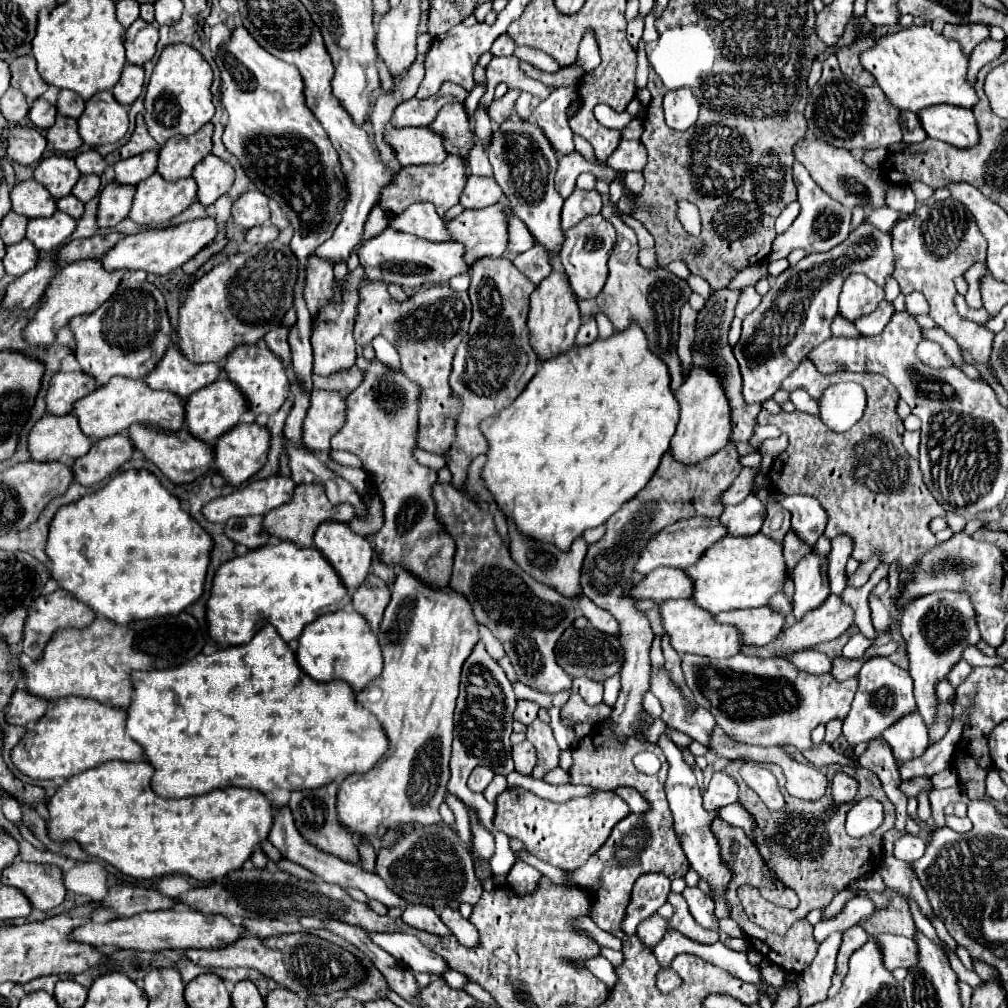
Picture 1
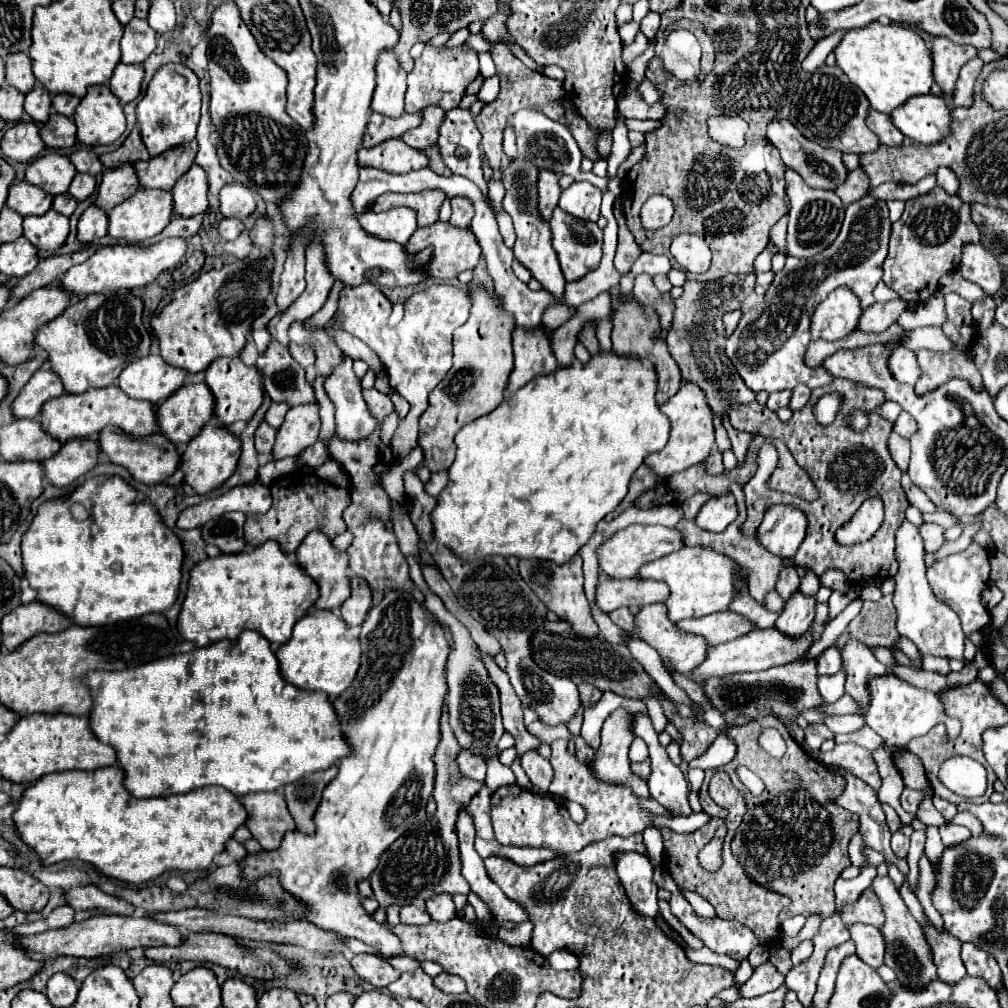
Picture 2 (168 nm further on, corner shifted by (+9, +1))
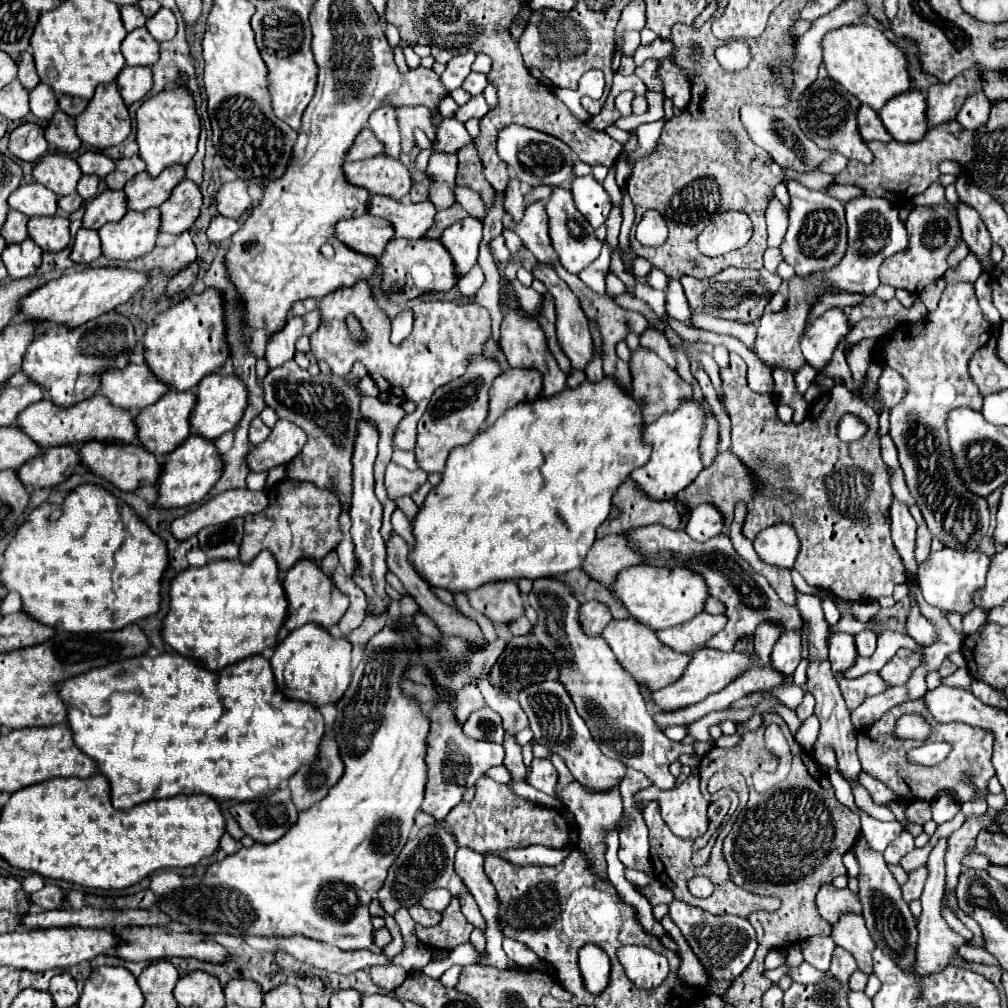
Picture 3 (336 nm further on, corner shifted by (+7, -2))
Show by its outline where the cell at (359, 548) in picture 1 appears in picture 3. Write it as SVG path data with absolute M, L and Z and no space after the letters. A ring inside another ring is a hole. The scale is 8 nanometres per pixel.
M311 559L299 561L295 567L291 567L285 573L283 591L285 591L285 599L287 599L287 619L283 623L283 629L287 629L287 631L293 631L305 623L315 623L323 629L331 629L333 625L339 623L345 609L349 607L347 595L339 593L337 587L333 585L333 581L329 577L325 577Z

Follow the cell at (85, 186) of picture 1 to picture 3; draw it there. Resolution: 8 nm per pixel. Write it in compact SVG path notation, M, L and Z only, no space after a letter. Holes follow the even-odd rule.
M83 175L83 177L79 179L77 193L79 193L85 201L89 201L89 199L93 199L93 197L97 195L97 187L99 187L99 177L95 177L95 175Z

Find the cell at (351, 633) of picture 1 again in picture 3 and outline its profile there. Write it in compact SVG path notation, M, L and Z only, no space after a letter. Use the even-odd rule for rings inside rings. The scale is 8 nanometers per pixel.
M303 625L275 647L271 667L277 689L287 699L311 703L315 707L337 703L351 681L351 643L347 639L333 639L317 625Z

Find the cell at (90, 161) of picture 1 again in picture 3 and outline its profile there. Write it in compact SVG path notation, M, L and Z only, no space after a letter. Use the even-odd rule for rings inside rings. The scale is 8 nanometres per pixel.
M87 151L77 159L77 163L85 175L97 175L101 179L115 169L115 161L103 155L101 151Z

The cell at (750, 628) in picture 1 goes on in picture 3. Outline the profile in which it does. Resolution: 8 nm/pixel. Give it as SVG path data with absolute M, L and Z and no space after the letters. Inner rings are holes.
M697 613L693 621L687 621L685 625L677 625L671 629L657 631L657 637L663 645L675 649L677 653L689 653L699 651L709 637L719 633L727 623L725 615L709 615L709 613Z

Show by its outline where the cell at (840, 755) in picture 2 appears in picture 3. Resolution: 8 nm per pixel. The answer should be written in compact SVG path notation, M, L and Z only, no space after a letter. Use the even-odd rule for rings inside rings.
M879 723L877 727L883 729L861 729L857 733L857 755L861 761L861 769L869 773L871 777L883 781L903 803L911 805L913 801L933 801L939 793L951 793L959 803L965 803L975 797L975 789L981 789L981 793L987 793L987 781L995 775L993 763L991 763L991 747L993 737L989 731L975 729L965 723L945 723L935 725L935 733L931 741L945 741L951 745L949 757L933 767L917 767L907 763L905 753L913 747L913 741L899 741L891 737L891 727L887 723Z

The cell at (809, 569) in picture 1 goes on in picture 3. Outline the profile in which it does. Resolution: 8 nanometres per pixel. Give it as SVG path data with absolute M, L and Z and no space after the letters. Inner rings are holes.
M785 631L781 633L775 649L771 653L771 665L781 675L789 677L797 669L801 661L801 633L799 631Z

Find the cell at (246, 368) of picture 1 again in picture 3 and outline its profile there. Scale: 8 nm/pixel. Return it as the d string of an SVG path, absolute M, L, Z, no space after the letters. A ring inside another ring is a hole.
M213 373L209 377L205 377L199 385L197 385L197 405L193 407L191 411L191 417L189 417L189 423L191 423L191 429L209 439L209 441L215 441L217 437L221 437L223 433L227 431L233 431L237 427L237 423L241 421L243 417L243 411L247 407L247 389L245 385L239 381L239 377L235 375L221 375L221 373Z

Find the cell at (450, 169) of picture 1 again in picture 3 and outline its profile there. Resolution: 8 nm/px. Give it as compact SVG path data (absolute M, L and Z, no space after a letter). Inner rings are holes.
M375 195L369 205L369 213L375 217L383 217L393 223L395 235L393 239L421 239L433 223L435 207L431 201L401 205L389 197Z

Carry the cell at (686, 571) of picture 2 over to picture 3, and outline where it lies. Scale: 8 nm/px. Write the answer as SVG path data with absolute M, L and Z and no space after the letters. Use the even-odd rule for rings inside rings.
M645 565L623 569L617 575L617 581L613 583L613 595L615 601L629 613L631 619L649 625L655 631L669 629L689 621L691 617L703 611L703 601L709 597L707 585L703 577L699 577L697 573L683 567L665 569L665 567L645 567Z

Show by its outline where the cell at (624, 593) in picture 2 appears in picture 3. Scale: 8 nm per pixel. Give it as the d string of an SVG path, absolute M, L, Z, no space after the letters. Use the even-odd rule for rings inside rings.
M589 601L579 607L579 623L581 623L581 629L585 631L585 635L589 635L589 637L601 635L601 631L605 629L605 625L611 619L613 617L611 617L609 609L597 601Z

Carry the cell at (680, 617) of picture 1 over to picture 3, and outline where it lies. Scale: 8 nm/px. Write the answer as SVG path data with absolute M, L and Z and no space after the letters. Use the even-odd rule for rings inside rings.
M613 619L603 629L601 635L607 641L607 645L611 647L611 651L615 653L617 661L631 673L631 677L639 683L639 687L645 687L649 691L657 691L657 689L663 689L663 687L675 683L691 661L689 655L675 653L673 649L661 645L661 641L657 639L653 629L647 629L641 623L637 625L637 621L633 621L633 619L623 619L623 621Z

